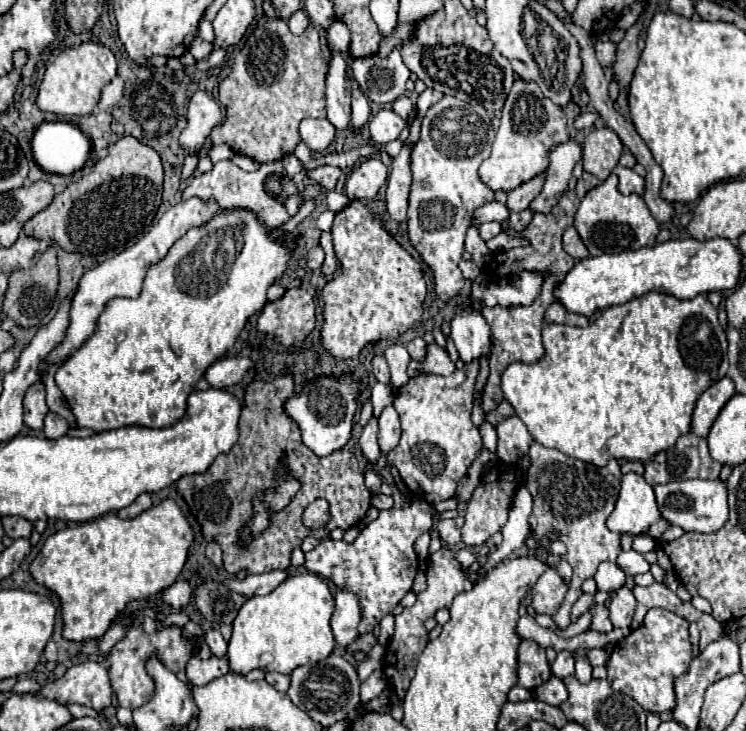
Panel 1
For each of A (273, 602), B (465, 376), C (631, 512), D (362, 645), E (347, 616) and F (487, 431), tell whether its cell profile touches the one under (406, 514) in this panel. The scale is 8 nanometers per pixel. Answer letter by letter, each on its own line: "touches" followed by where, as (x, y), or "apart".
A: touches (313, 573)
B: touches (423, 499)
C: apart
D: touches (366, 633)
E: touches (358, 602)
F: apart

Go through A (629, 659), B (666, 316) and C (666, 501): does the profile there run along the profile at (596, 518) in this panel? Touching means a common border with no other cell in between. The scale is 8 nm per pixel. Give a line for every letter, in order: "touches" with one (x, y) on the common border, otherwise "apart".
A: apart
B: touches (576, 457)
C: apart

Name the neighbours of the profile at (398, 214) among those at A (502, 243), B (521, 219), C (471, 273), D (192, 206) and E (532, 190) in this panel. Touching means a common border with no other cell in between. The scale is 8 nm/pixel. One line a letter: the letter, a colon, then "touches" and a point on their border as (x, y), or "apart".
A: apart
B: apart
C: apart
D: apart
E: apart

